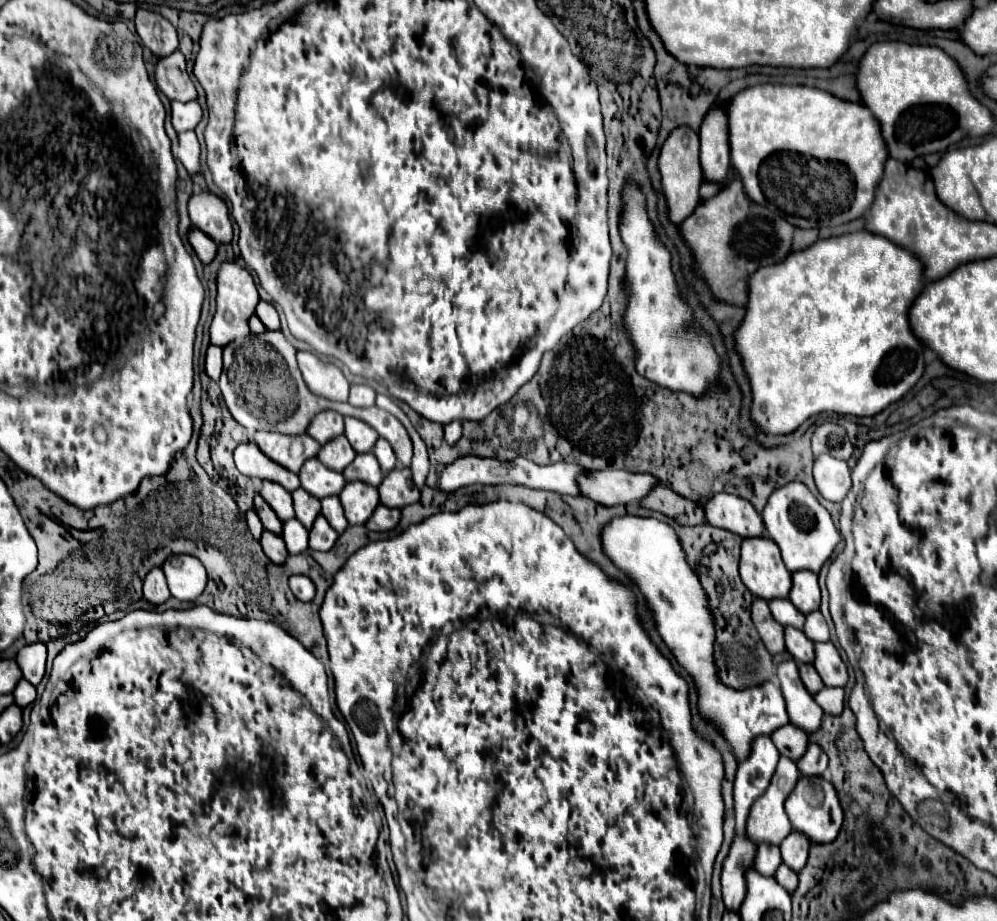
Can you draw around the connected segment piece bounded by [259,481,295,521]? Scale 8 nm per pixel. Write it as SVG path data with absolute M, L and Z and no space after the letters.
M263 481L263 487L261 487L259 493L261 493L261 497L271 505L271 509L277 513L277 517L279 517L281 521L287 521L287 519L293 519L293 517L295 517L291 493L285 491L279 483Z

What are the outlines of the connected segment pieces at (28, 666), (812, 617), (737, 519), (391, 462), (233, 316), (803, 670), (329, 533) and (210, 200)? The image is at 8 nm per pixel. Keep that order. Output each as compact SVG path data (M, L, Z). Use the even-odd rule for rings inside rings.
M31 643L31 645L25 645L15 661L17 665L21 667L23 671L23 677L33 683L33 685L39 685L39 681L43 679L45 675L45 659L47 659L47 649L45 649L45 643Z
M813 611L807 615L807 623L803 627L803 633L811 641L829 641L829 627L827 627L821 611Z
M717 493L703 505L705 519L713 527L727 529L741 537L759 537L763 529L761 515L753 505L729 493Z
M379 439L379 441L375 443L373 455L377 457L383 473L389 473L391 469L397 467L397 459L395 459L395 455L393 455L393 449L389 447L389 443L385 443L385 439Z
M225 261L219 267L217 273L217 313L211 321L209 333L211 333L211 343L225 347L227 343L235 341L235 339L243 339L247 337L249 331L249 317L255 313L255 305L259 303L259 295L253 283L251 273L237 265L235 261Z
M801 663L801 665L799 665L799 675L801 675L801 681L803 681L805 689L807 689L811 695L815 695L815 693L823 687L821 677L817 675L815 667L809 665L809 663Z
M321 515L315 519L313 529L309 531L309 549L313 551L329 551L335 541L337 541L337 533L333 531L333 527L327 523L327 519L323 519Z
M199 193L193 195L187 203L189 217L193 227L201 229L209 235L215 243L231 243L233 227L227 215L227 205L213 193Z

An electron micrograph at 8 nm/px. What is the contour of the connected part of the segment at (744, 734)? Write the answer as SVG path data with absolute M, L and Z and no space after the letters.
M625 515L621 519L613 519L603 529L601 537L603 551L609 553L609 559L639 585L653 611L659 635L673 651L675 659L691 673L699 691L701 715L717 725L717 729L733 745L737 759L743 761L749 755L751 741L755 737L771 735L777 727L789 723L781 689L767 681L757 687L731 691L717 679L717 669L713 663L715 629L713 617L707 609L705 591L701 591L697 573L687 565L683 547L667 523Z

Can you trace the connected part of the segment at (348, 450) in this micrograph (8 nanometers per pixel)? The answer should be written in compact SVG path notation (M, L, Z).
M339 435L321 447L317 459L325 467L341 473L355 459L355 451L353 447L349 447L349 441L345 439L345 435Z

